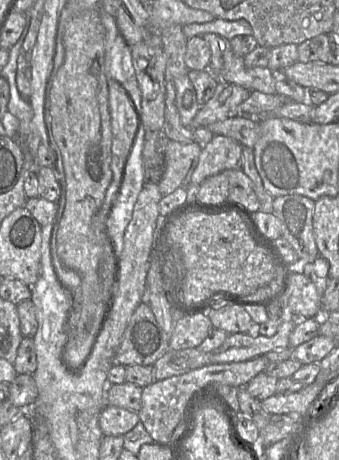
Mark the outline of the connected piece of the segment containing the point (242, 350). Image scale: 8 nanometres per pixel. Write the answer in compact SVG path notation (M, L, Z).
M286 316L272 337L260 336L256 332L228 335L225 342L211 353L211 364L249 361L289 347L289 336L298 320L294 316Z

